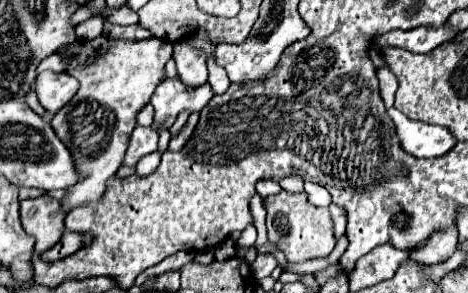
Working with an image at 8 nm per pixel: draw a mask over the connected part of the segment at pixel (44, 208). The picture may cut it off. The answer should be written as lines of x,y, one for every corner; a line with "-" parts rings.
49,196
23,200
21,224
29,236
35,236
35,254
43,254
59,242
65,230
61,204

